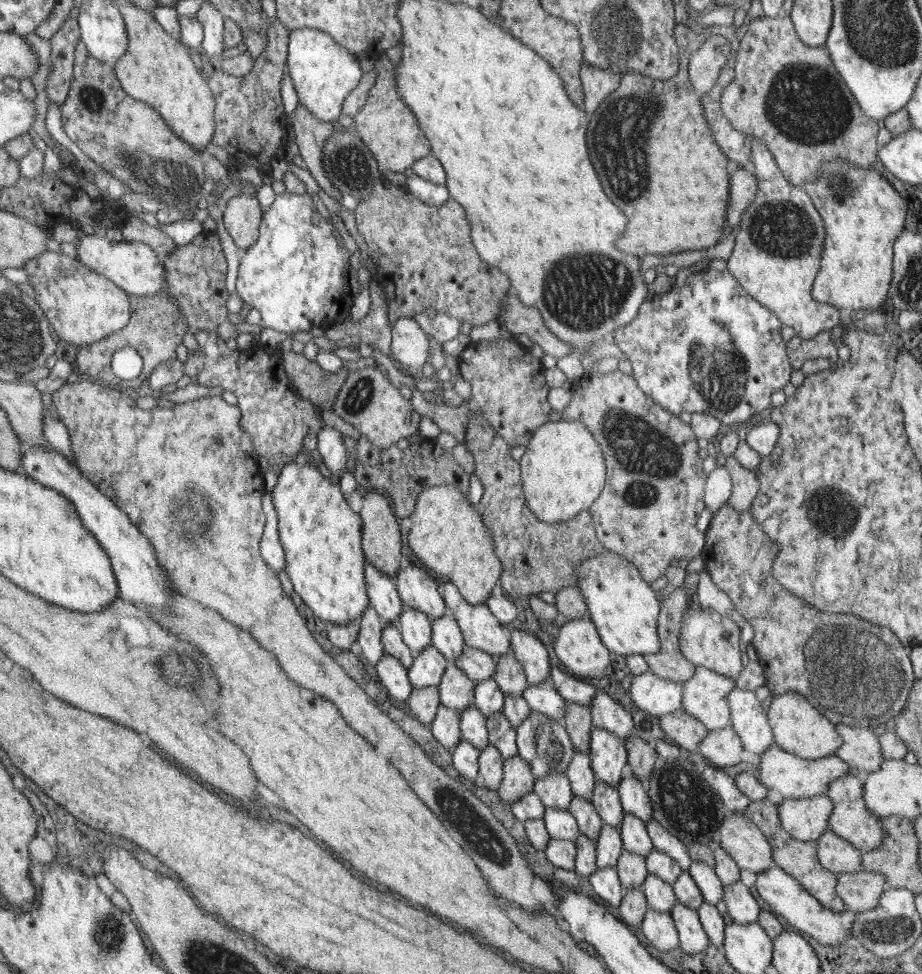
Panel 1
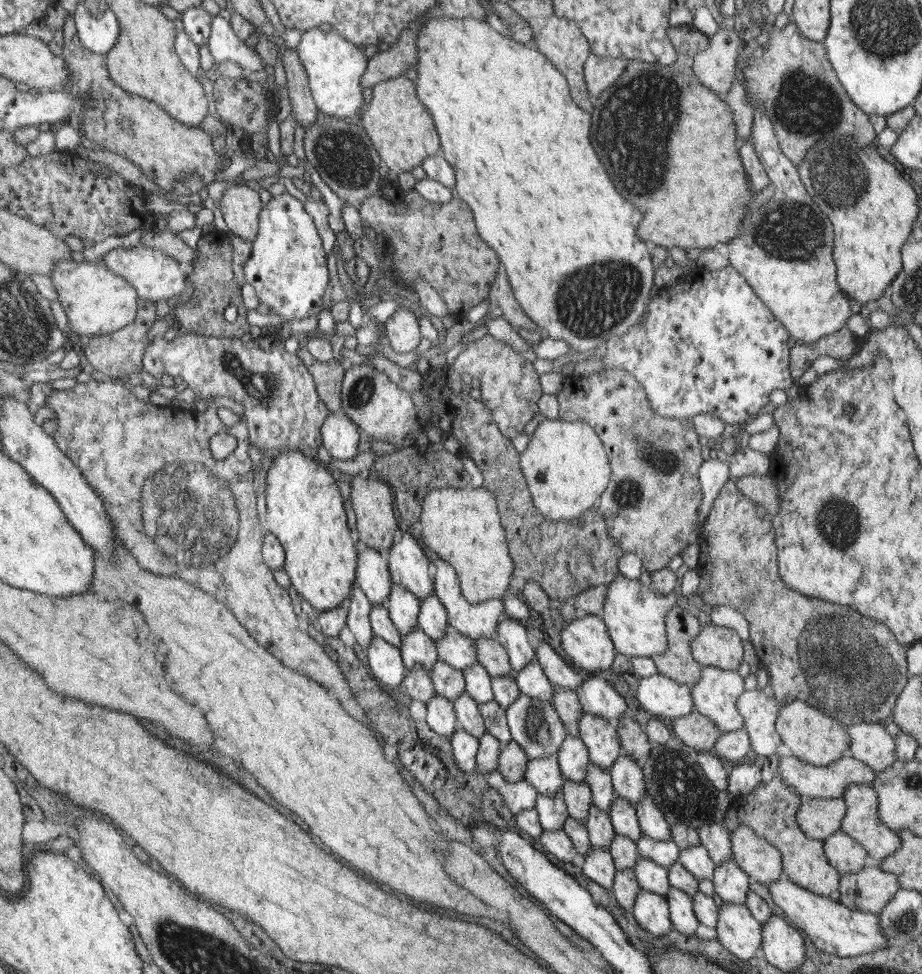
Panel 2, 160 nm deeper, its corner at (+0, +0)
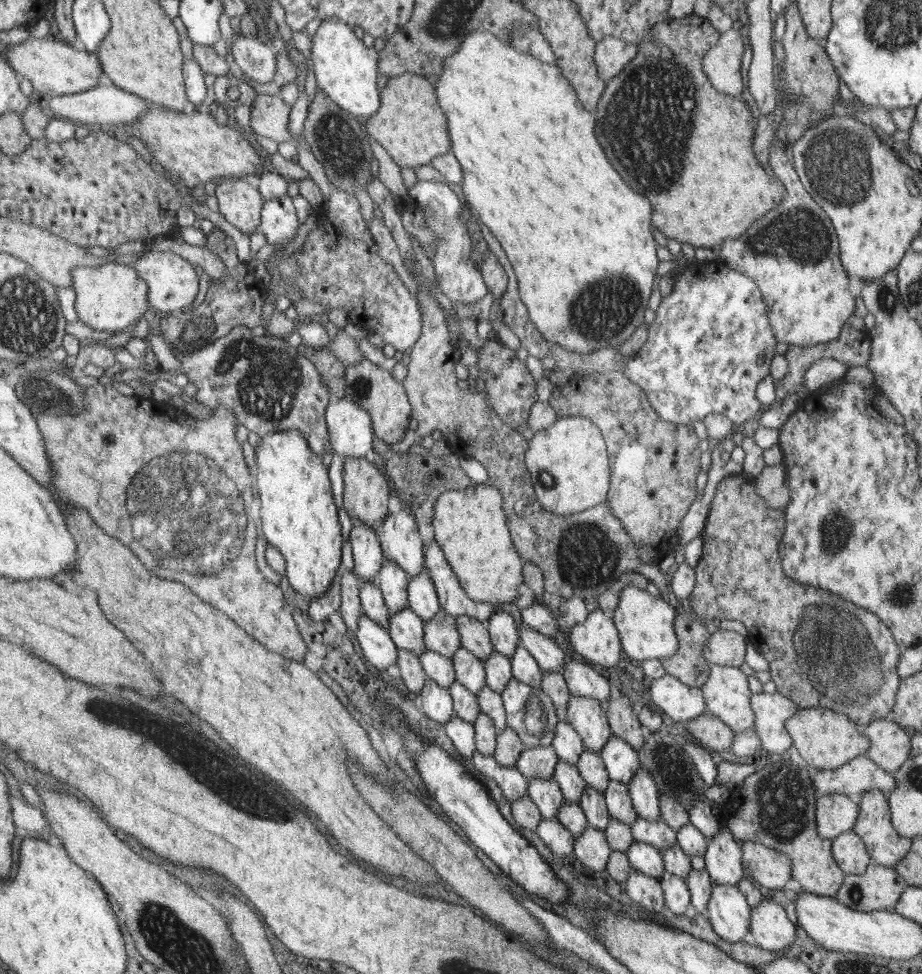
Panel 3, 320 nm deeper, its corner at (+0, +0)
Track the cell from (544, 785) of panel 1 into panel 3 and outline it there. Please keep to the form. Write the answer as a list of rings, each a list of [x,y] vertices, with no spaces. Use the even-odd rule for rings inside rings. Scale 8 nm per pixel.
[[[551,746],[525,748],[518,757],[516,767],[528,779],[553,778],[556,763],[559,761],[555,749]]]

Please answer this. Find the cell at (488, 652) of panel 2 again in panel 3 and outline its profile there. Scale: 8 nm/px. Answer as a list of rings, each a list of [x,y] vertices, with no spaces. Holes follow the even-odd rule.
[[[471,616],[456,618],[456,628],[461,646],[468,649],[480,662],[486,662],[495,650],[485,624]]]

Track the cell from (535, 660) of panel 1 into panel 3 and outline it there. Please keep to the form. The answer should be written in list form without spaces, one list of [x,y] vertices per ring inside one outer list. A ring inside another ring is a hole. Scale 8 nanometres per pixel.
[[[496,611],[492,613],[485,625],[495,650],[500,654],[505,654],[506,658],[511,661],[516,645],[520,645],[519,630],[514,623],[514,618],[504,611]]]

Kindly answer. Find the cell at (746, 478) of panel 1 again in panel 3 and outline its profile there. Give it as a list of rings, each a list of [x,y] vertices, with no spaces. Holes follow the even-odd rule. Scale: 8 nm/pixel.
[[[784,464],[765,466],[763,471],[752,478],[756,492],[773,509],[784,509],[791,499],[786,482],[787,474]]]

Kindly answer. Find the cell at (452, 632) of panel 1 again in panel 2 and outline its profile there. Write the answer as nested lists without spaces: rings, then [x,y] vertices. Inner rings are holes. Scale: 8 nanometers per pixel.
[[[428,596],[420,601],[417,624],[434,642],[444,636],[447,610],[438,597]]]

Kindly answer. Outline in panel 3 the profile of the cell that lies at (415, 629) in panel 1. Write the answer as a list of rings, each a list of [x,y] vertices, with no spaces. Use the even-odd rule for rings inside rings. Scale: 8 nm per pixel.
[[[384,561],[384,566],[377,574],[376,582],[381,589],[383,599],[388,605],[390,614],[409,606],[409,576],[394,561]]]

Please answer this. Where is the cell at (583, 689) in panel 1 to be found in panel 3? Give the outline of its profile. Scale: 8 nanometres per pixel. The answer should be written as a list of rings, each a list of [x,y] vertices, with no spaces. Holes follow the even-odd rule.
[[[528,626],[519,630],[520,644],[533,656],[542,672],[561,673],[566,655],[551,637]]]

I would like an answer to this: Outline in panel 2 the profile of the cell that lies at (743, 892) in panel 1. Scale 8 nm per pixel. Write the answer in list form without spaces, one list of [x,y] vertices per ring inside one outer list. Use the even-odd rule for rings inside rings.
[[[733,858],[715,865],[712,882],[724,903],[745,904],[751,878]]]

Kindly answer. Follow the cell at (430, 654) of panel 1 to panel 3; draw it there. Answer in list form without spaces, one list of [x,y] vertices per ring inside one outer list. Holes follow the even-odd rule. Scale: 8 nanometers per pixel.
[[[409,606],[389,616],[389,633],[398,649],[422,654],[424,644],[423,621]]]

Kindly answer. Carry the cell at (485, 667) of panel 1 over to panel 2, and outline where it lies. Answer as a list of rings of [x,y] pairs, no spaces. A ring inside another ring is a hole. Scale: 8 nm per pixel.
[[[448,623],[444,636],[441,636],[441,639],[438,639],[435,645],[438,656],[442,661],[463,672],[464,668],[478,664],[476,647],[473,642],[473,638],[462,634]]]

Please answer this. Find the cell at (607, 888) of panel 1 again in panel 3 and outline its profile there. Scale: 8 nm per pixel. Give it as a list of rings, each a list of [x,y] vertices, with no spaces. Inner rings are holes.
[[[592,825],[575,838],[573,846],[573,853],[581,864],[598,872],[606,870],[611,851],[605,833]]]

